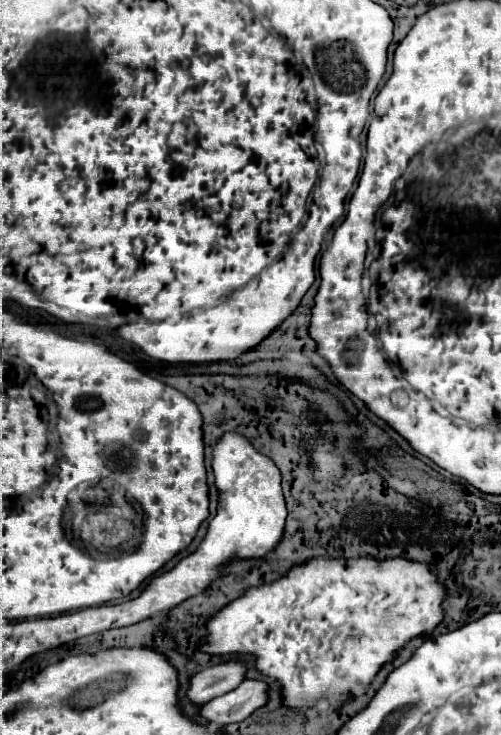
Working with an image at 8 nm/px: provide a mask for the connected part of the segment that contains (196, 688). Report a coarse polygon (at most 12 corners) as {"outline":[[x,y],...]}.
{"outline":[[236,661],[190,677],[186,697],[208,703],[236,689],[246,667]]}

